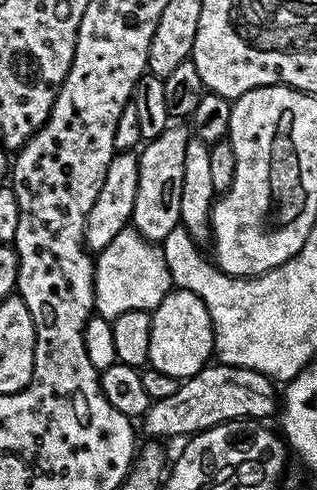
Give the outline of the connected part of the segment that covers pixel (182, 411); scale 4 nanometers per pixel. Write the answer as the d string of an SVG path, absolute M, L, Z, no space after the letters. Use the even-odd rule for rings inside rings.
M219 362L209 363L198 374L188 377L181 383L170 398L162 398L149 403L144 412L145 437L164 438L160 436L184 436L191 438L197 432L204 432L227 420L255 420L263 421L263 416L277 415L278 388L272 377L262 374L258 370L239 368Z

